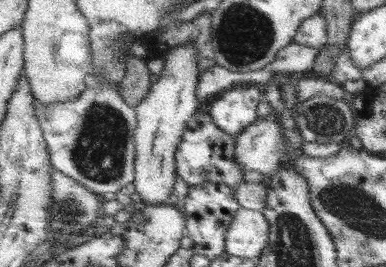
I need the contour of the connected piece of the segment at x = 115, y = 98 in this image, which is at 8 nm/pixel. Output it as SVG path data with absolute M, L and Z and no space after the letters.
M108 82L93 84L77 99L48 105L37 99L35 106L56 168L96 193L117 194L122 187L135 183L138 157L135 135L139 128L139 112L126 101L120 90Z

